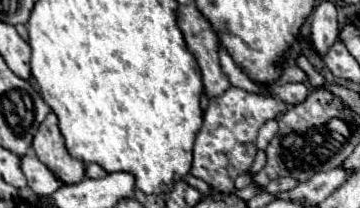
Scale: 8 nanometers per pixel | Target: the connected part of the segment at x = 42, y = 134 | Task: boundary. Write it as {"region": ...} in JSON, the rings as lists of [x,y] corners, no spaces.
{"region":[[[53,111],[39,125],[33,137],[33,151],[39,157],[39,161],[47,165],[49,171],[61,183],[71,185],[85,179],[85,165],[77,159],[71,159],[71,155],[67,155],[67,149],[63,145],[63,135],[59,131],[57,117]]]}

